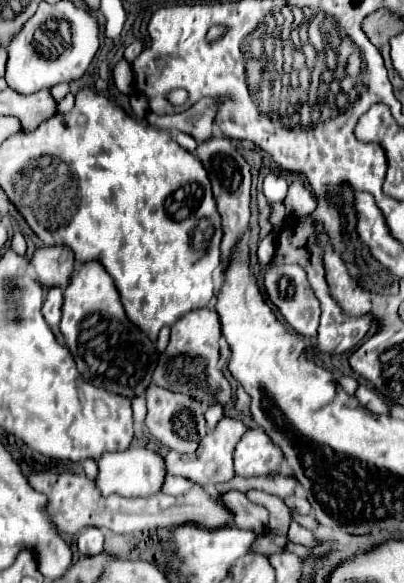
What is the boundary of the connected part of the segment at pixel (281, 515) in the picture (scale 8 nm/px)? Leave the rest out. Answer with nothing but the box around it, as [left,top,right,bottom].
[246,489,292,535]

